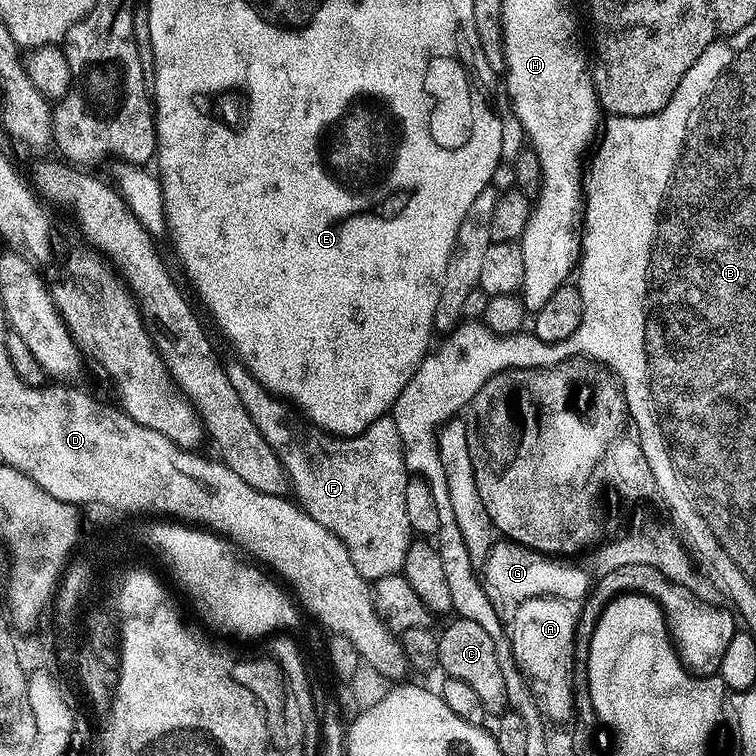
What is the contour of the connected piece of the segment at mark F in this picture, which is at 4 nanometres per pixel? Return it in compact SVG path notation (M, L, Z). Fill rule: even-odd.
M228 362L224 364L224 369L242 406L246 406L250 418L254 418L254 426L258 426L262 438L270 442L270 450L278 454L288 475L295 501L304 513L318 522L318 526L326 526L326 530L330 530L344 543L350 554L350 562L354 562L354 570L358 570L358 574L362 574L362 578L369 582L403 573L406 550L414 539L410 520L406 516L406 488L410 473L404 465L404 447L398 426L391 415L383 416L357 436L335 436L333 432L325 432L312 420L301 415L287 399L281 398L255 377L244 363Z

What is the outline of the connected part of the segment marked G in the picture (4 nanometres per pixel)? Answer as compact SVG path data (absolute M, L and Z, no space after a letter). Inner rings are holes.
M497 539L482 569L482 583L486 590L486 598L490 598L490 606L494 606L494 614L498 614L500 620L510 622L518 606L522 606L522 602L530 602L530 598L539 596L583 601L590 591L588 572L576 564L568 563L572 562L516 544L512 540Z

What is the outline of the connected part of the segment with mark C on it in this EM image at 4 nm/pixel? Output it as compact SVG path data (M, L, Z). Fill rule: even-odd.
M453 619L453 624L438 636L438 668L444 671L445 677L453 676L467 682L478 694L485 713L500 714L509 707L506 696L506 678L502 678L502 670L498 667L498 654L494 651L494 638L478 626L478 622Z

